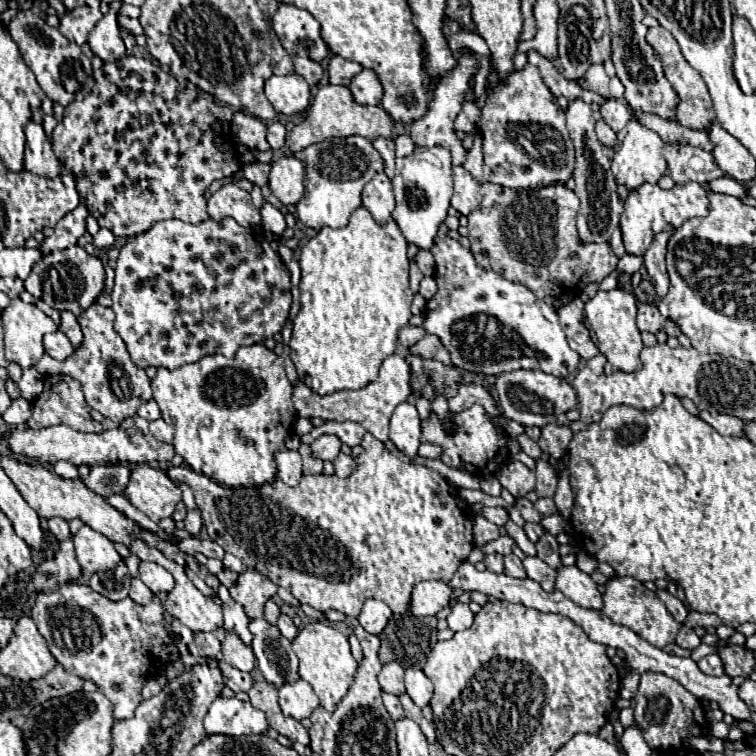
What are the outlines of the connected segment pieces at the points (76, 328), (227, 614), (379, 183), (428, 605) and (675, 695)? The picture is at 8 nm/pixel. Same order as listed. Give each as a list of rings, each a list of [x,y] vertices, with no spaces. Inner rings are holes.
[[[68,310],[60,312],[60,330],[70,338],[74,348],[80,346],[82,332],[80,332],[80,324],[78,324],[78,320],[76,320],[76,316],[72,312],[68,312]]]
[[[220,586],[218,588],[218,596],[224,602],[224,606],[222,606],[222,612],[224,612],[224,628],[236,632],[242,638],[242,642],[250,644],[252,642],[252,634],[248,630],[248,616],[244,614],[244,608],[240,608],[240,604],[236,604],[230,598],[226,586]]]
[[[378,172],[362,190],[362,206],[370,210],[378,224],[386,224],[392,208],[394,208],[394,194],[392,182],[384,172]]]
[[[432,580],[432,582],[420,582],[412,590],[410,600],[410,612],[414,616],[436,616],[444,606],[450,604],[452,588],[448,588],[446,582]]]
[[[644,672],[638,692],[634,696],[634,722],[642,728],[644,740],[654,750],[682,750],[684,738],[688,736],[706,736],[710,732],[702,704],[692,696],[678,680],[672,680],[660,672]]]

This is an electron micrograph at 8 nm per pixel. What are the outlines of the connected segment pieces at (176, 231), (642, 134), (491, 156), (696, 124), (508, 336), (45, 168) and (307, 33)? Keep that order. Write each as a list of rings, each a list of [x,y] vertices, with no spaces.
[[[176,218],[160,220],[148,232],[130,238],[126,242],[126,246],[120,250],[116,270],[114,270],[116,278],[114,278],[114,290],[112,290],[112,310],[116,314],[114,328],[120,334],[120,338],[124,340],[124,344],[130,352],[130,358],[138,368],[154,366],[154,368],[176,370],[184,364],[202,360],[204,356],[210,356],[210,354],[224,354],[224,356],[232,358],[238,348],[260,344],[268,338],[274,338],[274,334],[282,332],[282,328],[286,326],[286,318],[288,318],[290,304],[292,304],[292,294],[290,294],[290,276],[280,264],[282,262],[280,262],[278,254],[272,250],[270,240],[266,236],[260,236],[260,232],[254,230],[254,228],[240,226],[234,218],[224,218],[220,222],[208,218],[200,224],[190,224],[190,222],[182,222],[182,220],[176,220]]]
[[[632,118],[626,124],[624,132],[618,134],[618,146],[616,146],[616,154],[612,158],[612,172],[616,176],[616,182],[624,184],[628,190],[638,188],[644,182],[656,184],[660,180],[660,176],[664,176],[668,172],[668,164],[662,156],[662,146],[664,146],[664,142],[654,130],[646,128],[636,118]]]
[[[526,64],[522,70],[514,72],[508,78],[506,88],[500,84],[494,88],[494,94],[486,100],[481,110],[479,131],[482,132],[482,150],[484,150],[484,182],[500,184],[512,190],[542,188],[548,184],[564,184],[574,170],[574,146],[566,130],[564,112],[554,102],[552,92],[544,84],[536,66]]]
[[[656,26],[654,30],[648,30],[646,42],[654,48],[654,54],[656,54],[656,58],[660,60],[660,64],[664,68],[666,80],[672,84],[674,92],[680,98],[680,102],[676,106],[676,122],[686,126],[686,128],[692,128],[692,130],[706,130],[716,120],[716,114],[714,114],[712,100],[710,100],[710,94],[708,94],[708,88],[704,84],[702,76],[684,60],[682,52],[680,52],[680,46],[676,44],[674,36],[668,30],[664,30],[660,26]]]
[[[450,236],[438,240],[432,248],[432,254],[436,260],[434,278],[438,284],[438,292],[426,304],[422,328],[428,334],[434,334],[440,338],[444,348],[450,352],[452,364],[456,368],[464,372],[472,372],[472,374],[484,374],[484,376],[498,376],[502,372],[512,372],[520,368],[542,370],[546,374],[560,376],[560,378],[566,378],[576,372],[580,356],[568,346],[566,334],[560,326],[560,318],[554,306],[536,298],[534,292],[526,288],[524,284],[510,282],[498,272],[478,266],[472,252],[466,250],[458,240],[452,240]]]
[[[30,120],[24,126],[26,132],[26,156],[24,168],[38,174],[38,176],[56,176],[61,174],[63,166],[56,158],[52,144],[46,137],[42,124]]]
[[[280,4],[272,18],[272,28],[290,54],[308,56],[316,62],[328,56],[328,48],[320,38],[320,24],[310,12],[292,4]]]

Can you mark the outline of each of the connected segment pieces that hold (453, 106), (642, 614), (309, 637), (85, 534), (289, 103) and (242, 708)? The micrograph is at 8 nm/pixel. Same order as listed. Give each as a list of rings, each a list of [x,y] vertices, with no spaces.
[[[466,52],[466,54],[460,54],[456,58],[456,66],[448,72],[444,72],[438,80],[436,80],[436,90],[434,90],[434,100],[432,100],[432,108],[430,112],[416,120],[412,124],[412,138],[414,138],[414,144],[418,144],[421,147],[432,147],[434,145],[444,146],[448,148],[451,157],[452,165],[462,165],[466,159],[466,150],[462,146],[462,142],[457,137],[453,124],[458,116],[458,112],[462,110],[462,102],[464,102],[464,96],[470,92],[470,80],[478,74],[480,70],[480,58],[472,52]]]
[[[616,576],[610,578],[606,584],[606,592],[604,592],[604,608],[602,612],[614,622],[614,624],[622,624],[628,626],[630,630],[634,630],[640,638],[648,640],[652,646],[656,648],[664,648],[666,644],[674,642],[676,632],[680,630],[680,624],[672,618],[672,614],[666,610],[664,602],[656,596],[656,592],[648,590],[642,582],[638,582],[632,576]]]
[[[316,620],[316,622],[310,622],[298,630],[298,636],[292,642],[292,650],[296,652],[296,656],[300,660],[300,670],[298,670],[300,678],[306,680],[314,688],[314,692],[320,698],[320,704],[328,712],[334,712],[336,704],[348,692],[352,678],[354,678],[354,672],[358,668],[358,662],[350,654],[348,638],[342,632],[338,632],[336,628],[328,626],[326,622]]]
[[[82,526],[78,534],[74,536],[74,548],[76,548],[76,560],[86,572],[98,572],[98,570],[108,570],[116,560],[122,560],[120,554],[114,550],[112,542],[92,530],[90,526]]]
[[[298,74],[270,76],[264,86],[268,102],[280,114],[298,114],[308,108],[310,88],[308,82]]]
[[[216,698],[204,718],[206,734],[266,734],[270,722],[266,714],[254,708],[250,702],[242,702],[238,698]]]

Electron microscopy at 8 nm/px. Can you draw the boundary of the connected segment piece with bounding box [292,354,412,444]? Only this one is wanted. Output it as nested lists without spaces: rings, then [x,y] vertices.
[[[392,354],[392,356],[388,356],[382,362],[378,380],[370,382],[362,390],[340,390],[338,396],[318,396],[302,380],[298,380],[294,384],[292,402],[294,402],[296,414],[302,416],[302,418],[318,416],[322,420],[338,420],[338,422],[352,420],[352,422],[362,424],[372,436],[376,436],[380,442],[386,444],[388,442],[388,422],[390,422],[390,416],[392,416],[394,408],[400,402],[406,402],[410,392],[412,392],[410,380],[412,380],[412,372],[410,372],[410,364],[406,362],[406,358],[400,356],[400,354]]]

